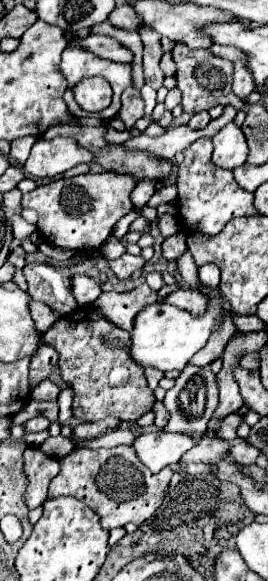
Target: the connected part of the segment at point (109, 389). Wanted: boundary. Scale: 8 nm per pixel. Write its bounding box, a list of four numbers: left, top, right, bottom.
[42,305,156,423]

